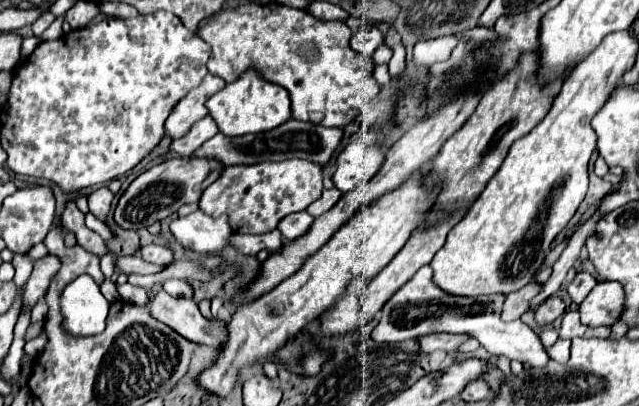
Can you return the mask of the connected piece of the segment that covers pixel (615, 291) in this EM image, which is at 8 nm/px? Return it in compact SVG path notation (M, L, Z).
M601 281L591 289L591 295L579 305L581 323L599 327L613 325L623 311L623 291L619 283Z

